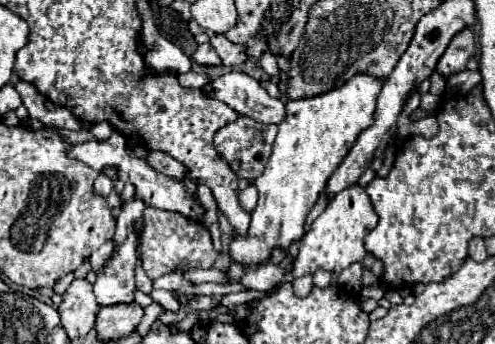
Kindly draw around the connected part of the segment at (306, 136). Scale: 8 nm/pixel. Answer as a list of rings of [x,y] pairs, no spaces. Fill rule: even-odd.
[[[355,74],[343,86],[325,94],[289,100],[287,116],[279,124],[279,134],[273,142],[273,154],[263,174],[253,182],[259,190],[257,208],[251,212],[251,228],[247,238],[235,236],[229,254],[239,264],[261,264],[271,256],[275,246],[287,248],[293,240],[303,238],[307,212],[315,206],[333,170],[343,162],[357,136],[373,126],[377,96],[385,78]]]

